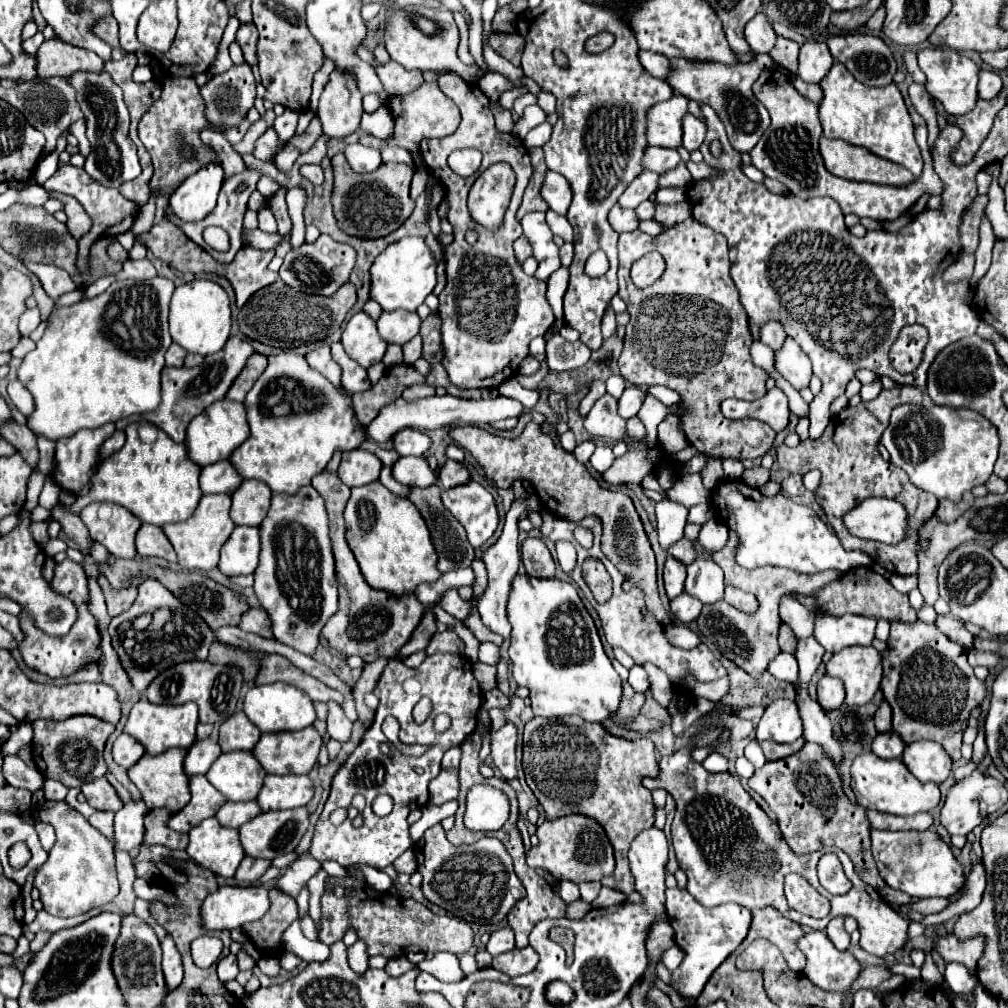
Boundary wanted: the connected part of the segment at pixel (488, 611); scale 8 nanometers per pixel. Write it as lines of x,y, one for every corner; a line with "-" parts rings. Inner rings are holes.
532,492
526,494
526,498
516,498
512,502
512,508
506,512
506,522
504,522
504,530
502,530
502,536
496,540
494,546
490,546
482,560
486,564
486,570
488,570
488,588
486,592
482,594
480,602
478,602
478,612
482,616
482,622
496,634
502,634
504,638
510,636
510,622
506,618
506,600
508,600
508,592
510,592
510,582
514,578
514,574
518,572
518,564
520,564
520,548
518,548
518,518
526,510
535,512
541,511
540,501
537,496
534,496

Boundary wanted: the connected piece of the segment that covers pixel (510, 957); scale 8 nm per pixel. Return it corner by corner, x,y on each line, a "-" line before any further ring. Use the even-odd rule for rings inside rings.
526,946
526,948
514,948
512,952
504,952
500,956
494,958
492,966
500,972
504,972
506,976
520,976
520,974
528,974
536,968
538,964
538,954

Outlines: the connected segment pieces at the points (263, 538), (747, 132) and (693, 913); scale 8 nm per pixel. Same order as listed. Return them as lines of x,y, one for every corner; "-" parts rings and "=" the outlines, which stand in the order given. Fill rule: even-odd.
304,486
296,494
272,494
268,516
258,528
260,562
254,572
256,598
272,620
274,638
306,656
314,656
320,632
338,608
336,564
324,500
312,486
=
756,54
752,62
736,64
736,66
712,64
712,62
700,64
700,62
688,62
682,58
670,58
670,60
672,60
672,72
666,82
674,90
678,90
682,96
710,104
718,112
720,120
724,122
732,148
738,152
750,152
758,144
762,132
770,126
768,110
756,100
752,92
752,84
758,80
764,68
774,66
772,58
768,54
=
666,890
666,914
674,928
674,940
684,952
682,964
672,972
670,988
684,998
698,998
712,972
740,946
746,938
752,914
740,904
720,904
716,908
704,908
686,890

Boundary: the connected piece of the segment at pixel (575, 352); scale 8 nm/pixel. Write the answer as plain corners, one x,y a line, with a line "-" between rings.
556,334
550,340
546,340
546,362
548,368
554,372
564,372
564,370
584,366
590,358
588,352
590,350
580,340
568,342

